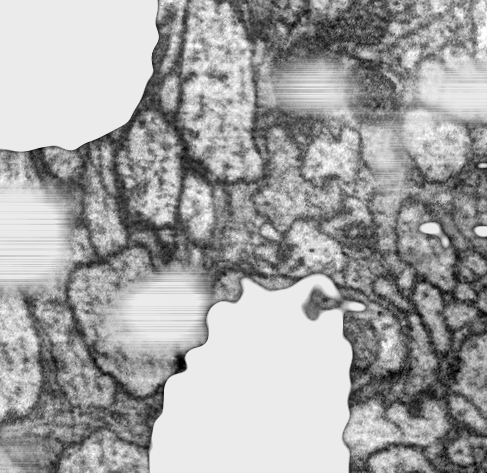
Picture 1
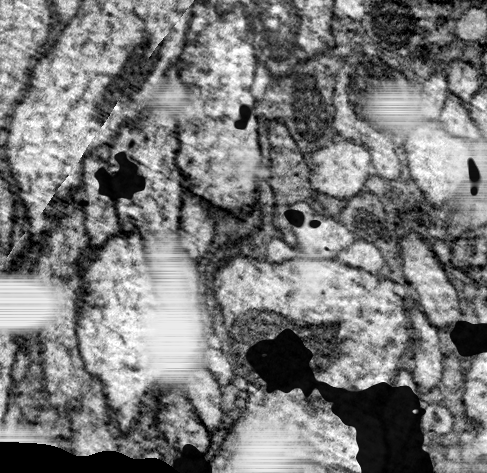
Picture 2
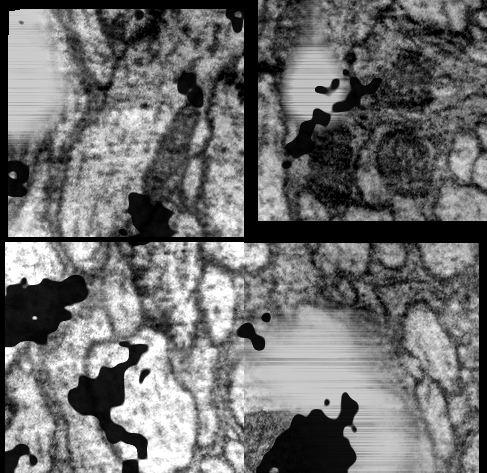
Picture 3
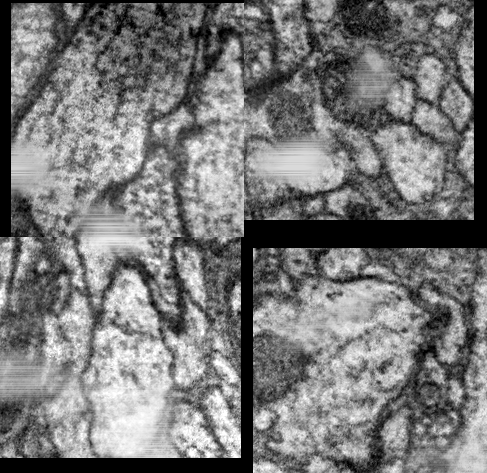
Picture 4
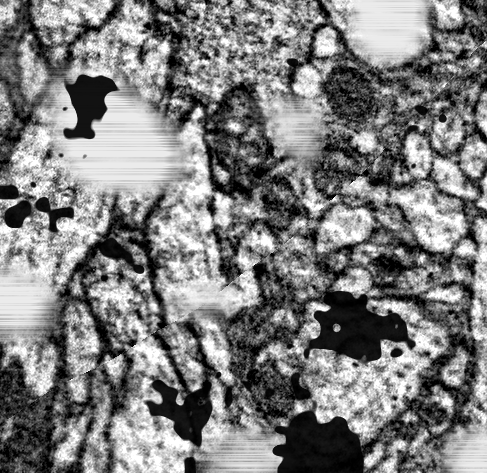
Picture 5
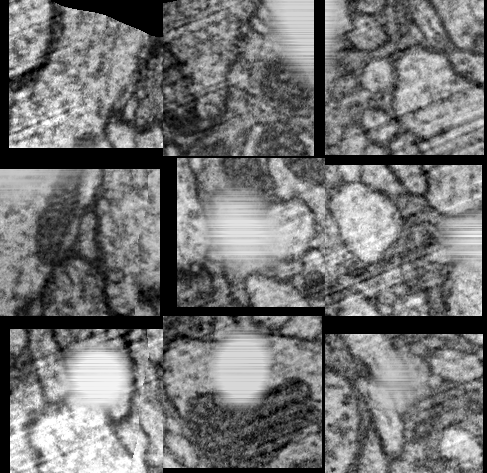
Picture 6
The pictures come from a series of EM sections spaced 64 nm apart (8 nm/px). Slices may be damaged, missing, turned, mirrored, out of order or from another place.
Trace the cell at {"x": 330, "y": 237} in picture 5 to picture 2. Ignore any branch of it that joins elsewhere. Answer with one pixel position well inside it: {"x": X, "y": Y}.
{"x": 341, "y": 170}

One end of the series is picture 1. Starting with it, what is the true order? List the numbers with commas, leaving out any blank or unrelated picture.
1, 3, 6, 2, 4, 5

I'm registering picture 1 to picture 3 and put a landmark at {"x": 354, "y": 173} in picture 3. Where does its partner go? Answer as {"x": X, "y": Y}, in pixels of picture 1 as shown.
{"x": 322, "y": 114}

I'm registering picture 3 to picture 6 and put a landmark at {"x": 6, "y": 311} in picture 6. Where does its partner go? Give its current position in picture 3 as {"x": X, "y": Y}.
{"x": 97, "y": 253}

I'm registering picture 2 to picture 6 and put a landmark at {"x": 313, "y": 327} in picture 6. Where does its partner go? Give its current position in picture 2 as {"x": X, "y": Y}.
{"x": 364, "y": 259}

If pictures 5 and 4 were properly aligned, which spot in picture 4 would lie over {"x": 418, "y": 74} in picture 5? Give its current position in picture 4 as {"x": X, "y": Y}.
{"x": 434, "y": 4}

